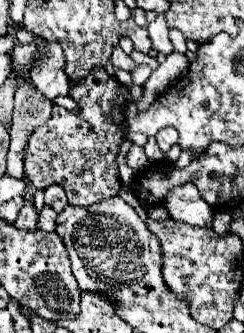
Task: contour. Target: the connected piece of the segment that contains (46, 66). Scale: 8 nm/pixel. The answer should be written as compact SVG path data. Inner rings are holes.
M53 44L53 46L45 48L45 54L41 58L37 58L37 64L33 68L33 74L31 74L33 86L51 102L57 96L69 96L69 92L71 92L71 84L69 84L65 72L61 72L63 66L65 66L65 56L63 56L61 48L57 48L57 44Z

